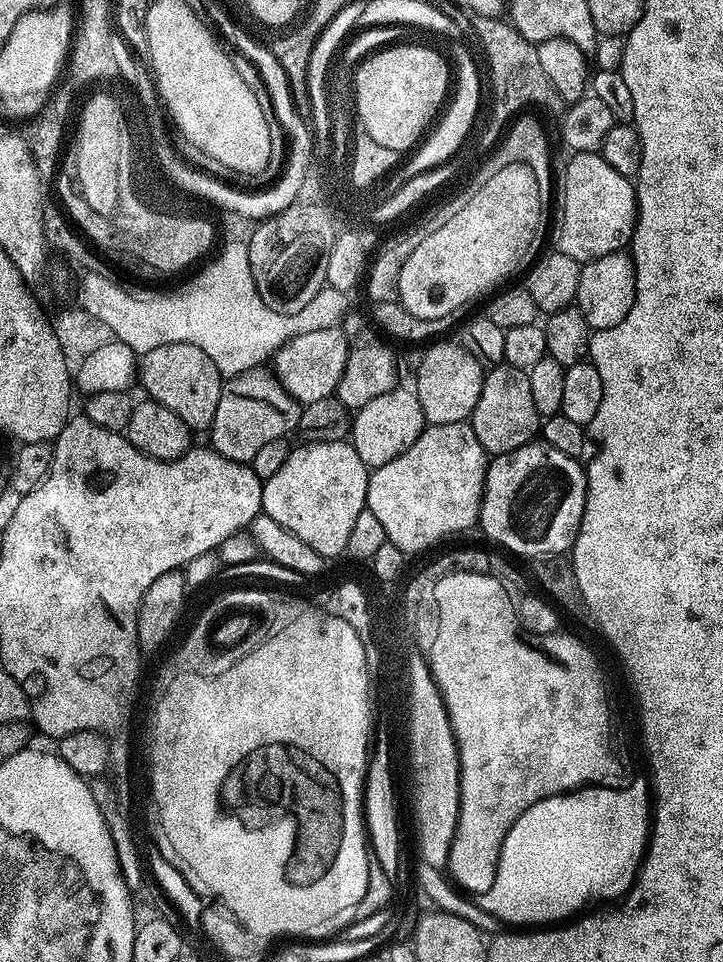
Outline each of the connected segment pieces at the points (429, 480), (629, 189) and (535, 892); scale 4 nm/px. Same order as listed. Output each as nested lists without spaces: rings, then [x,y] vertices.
[[[450,422],[449,424],[428,424],[424,433],[394,462],[375,469],[368,478],[368,503],[366,507],[382,522],[389,541],[405,554],[420,552],[443,536],[455,532],[475,529],[480,519],[480,503],[484,497],[484,475],[488,472],[489,457],[478,442],[471,423]]]
[[[577,152],[569,155],[569,157],[568,165],[564,168],[564,209],[560,212],[560,244],[558,244],[558,251],[575,260],[587,262],[594,258],[602,258],[611,252],[627,249],[632,239],[632,231],[636,228],[636,190],[633,181],[629,177],[618,174],[618,170],[614,170],[614,166],[610,166],[610,162],[606,162],[599,152]]]
[[[636,780],[629,788],[624,787],[585,786],[539,800],[523,812],[504,839],[494,886],[479,893],[481,910],[489,917],[505,920],[508,926],[548,926],[575,917],[587,900],[615,901],[623,897],[640,871],[650,839],[649,781]]]

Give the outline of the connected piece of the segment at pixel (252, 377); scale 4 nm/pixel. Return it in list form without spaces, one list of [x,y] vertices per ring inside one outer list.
[[[263,367],[251,368],[249,372],[225,379],[218,410],[214,410],[210,447],[218,455],[239,464],[248,464],[264,443],[285,438],[288,432],[295,433],[300,420],[300,401],[289,395],[269,371],[264,371]]]

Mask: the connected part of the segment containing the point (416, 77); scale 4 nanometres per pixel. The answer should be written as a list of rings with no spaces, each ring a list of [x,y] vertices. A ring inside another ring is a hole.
[[[388,46],[369,55],[355,70],[355,115],[360,124],[364,123],[363,131],[382,146],[388,147],[393,154],[406,151],[420,135],[425,135],[424,127],[429,123],[428,128],[437,115],[434,103],[440,100],[442,71],[440,60],[432,54],[432,47],[429,52],[416,52],[412,48],[409,52],[400,52],[395,46]]]

